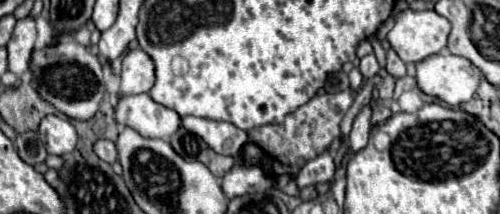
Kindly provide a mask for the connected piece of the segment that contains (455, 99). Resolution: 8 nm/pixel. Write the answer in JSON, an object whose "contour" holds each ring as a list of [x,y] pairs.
{"contour":[[[449,50],[417,62],[415,68],[421,92],[439,98],[451,108],[469,102],[481,82],[481,72],[467,58],[449,54]]]}

